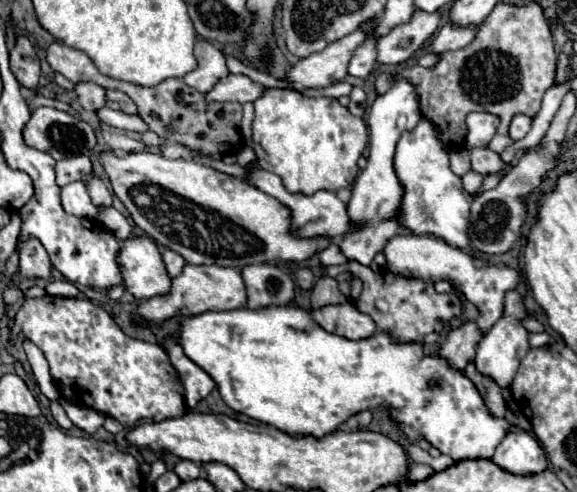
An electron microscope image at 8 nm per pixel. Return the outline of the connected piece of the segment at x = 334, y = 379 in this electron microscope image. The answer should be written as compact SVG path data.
M292 304L272 306L268 310L238 308L204 312L200 316L182 318L180 344L184 354L212 376L222 400L232 410L292 436L322 438L336 432L340 424L358 412L388 408L390 418L404 430L406 442L428 440L442 454L458 462L468 458L492 458L496 446L512 428L506 418L496 418L488 412L484 398L464 372L452 368L440 354L430 354L422 342L400 342L390 330L378 330L362 340L348 340L326 332L306 310Z

